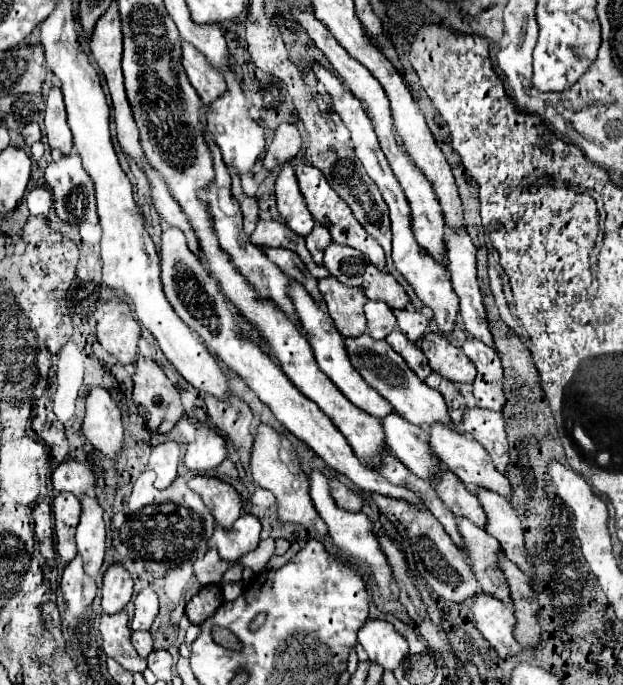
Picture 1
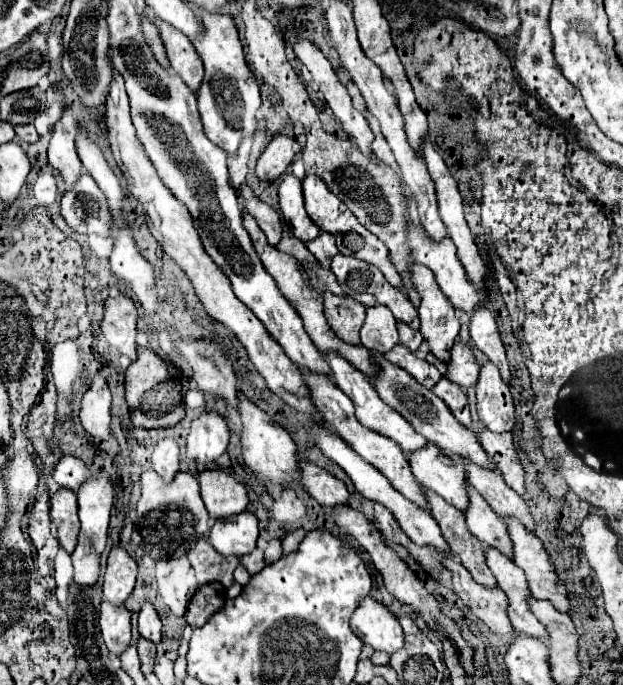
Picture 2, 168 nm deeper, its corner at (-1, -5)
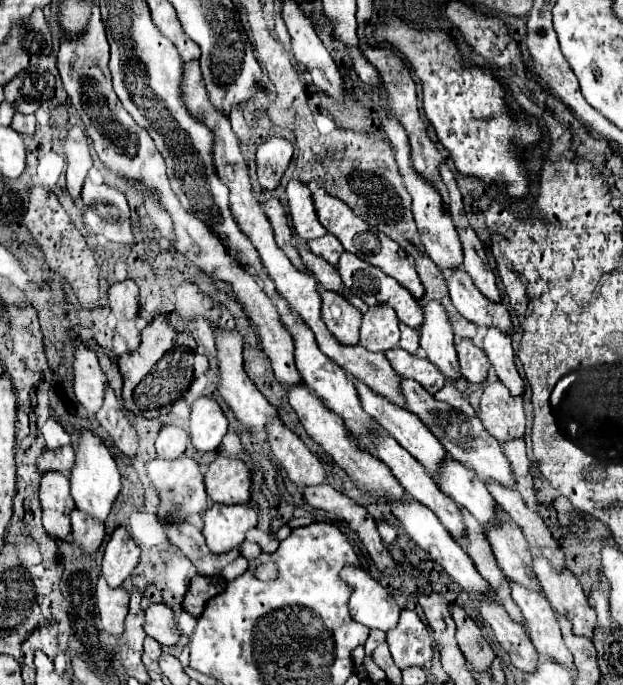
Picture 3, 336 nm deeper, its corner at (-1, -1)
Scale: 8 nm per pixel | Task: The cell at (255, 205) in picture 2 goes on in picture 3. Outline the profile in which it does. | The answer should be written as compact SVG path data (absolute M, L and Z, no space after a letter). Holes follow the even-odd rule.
M270 199L270 201L262 203L262 209L266 211L266 215L268 215L270 223L272 223L278 247L288 255L288 259L292 261L292 265L298 271L306 271L298 249L292 245L292 229L290 229L290 223L288 223L288 217L286 217L286 211L284 211L282 203L278 199Z

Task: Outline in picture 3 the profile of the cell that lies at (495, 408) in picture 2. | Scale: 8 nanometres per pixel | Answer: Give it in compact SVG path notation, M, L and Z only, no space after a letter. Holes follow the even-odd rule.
M494 381L484 389L480 399L482 425L490 435L494 435L500 443L522 439L526 433L526 415L522 407L522 399L510 399L510 393L502 383Z

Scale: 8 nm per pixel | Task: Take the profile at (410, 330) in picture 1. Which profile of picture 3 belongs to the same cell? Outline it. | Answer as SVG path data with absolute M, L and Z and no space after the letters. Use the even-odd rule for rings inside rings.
M400 323L400 333L402 333L402 337L400 337L400 347L402 347L404 351L416 355L418 347L420 347L420 345L418 345L418 339L420 339L418 331L412 329L412 327L408 327L408 325L404 325L404 323Z

